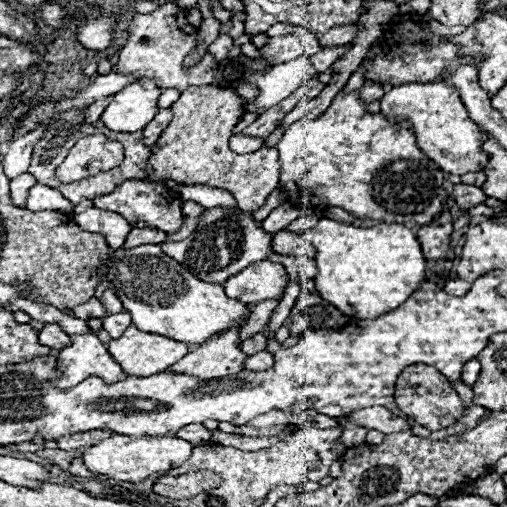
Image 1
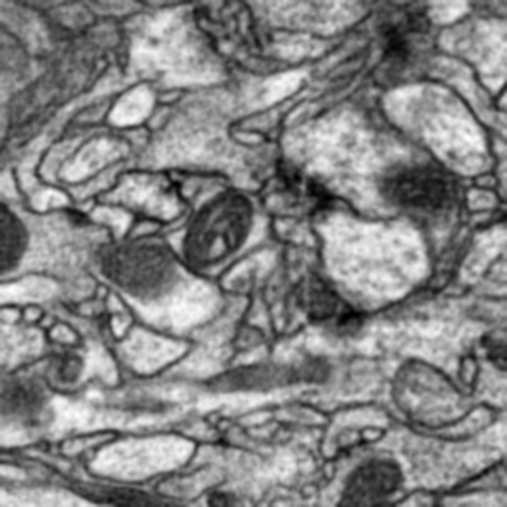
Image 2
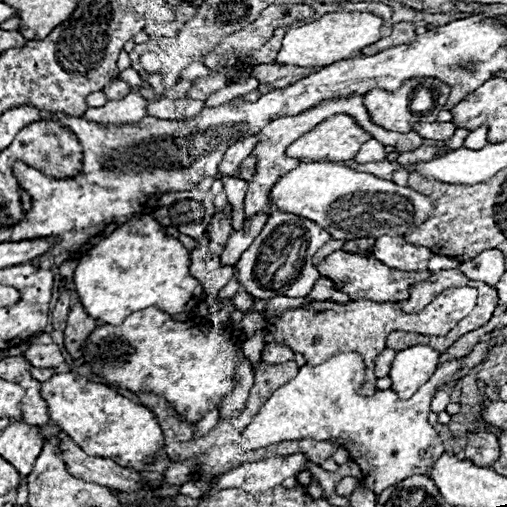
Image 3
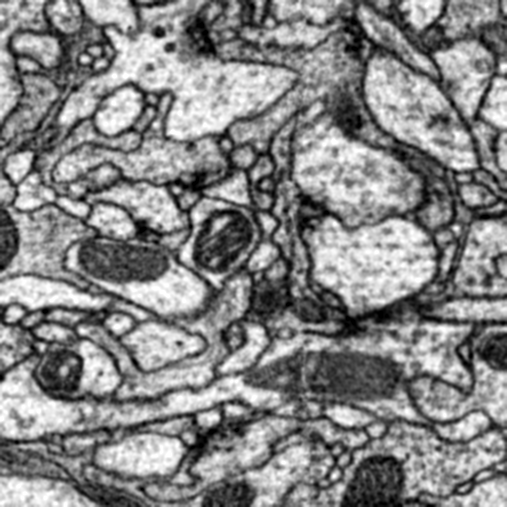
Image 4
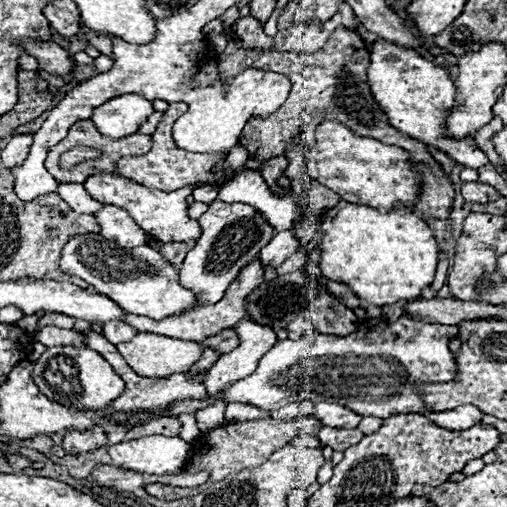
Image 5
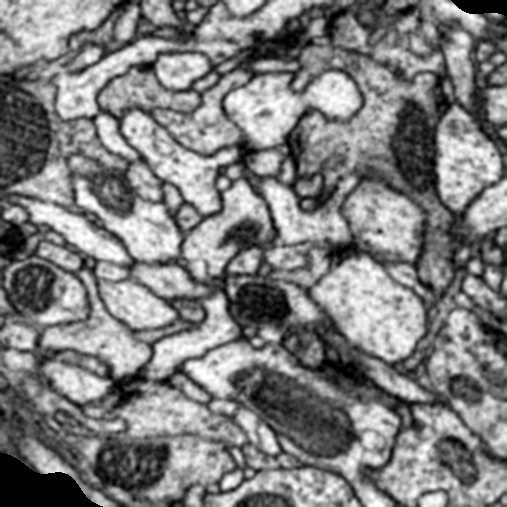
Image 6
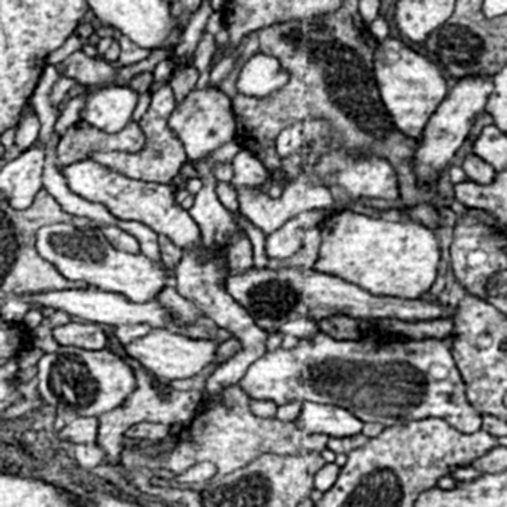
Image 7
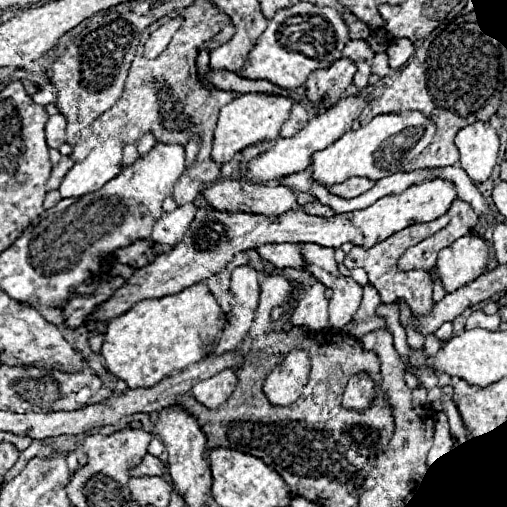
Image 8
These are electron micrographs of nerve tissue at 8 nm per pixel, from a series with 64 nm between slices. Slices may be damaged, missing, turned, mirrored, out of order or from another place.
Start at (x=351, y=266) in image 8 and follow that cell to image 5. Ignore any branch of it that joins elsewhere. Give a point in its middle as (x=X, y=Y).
(x=168, y=168)

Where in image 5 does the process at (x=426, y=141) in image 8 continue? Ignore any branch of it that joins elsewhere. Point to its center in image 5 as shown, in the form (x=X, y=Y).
(x=139, y=280)

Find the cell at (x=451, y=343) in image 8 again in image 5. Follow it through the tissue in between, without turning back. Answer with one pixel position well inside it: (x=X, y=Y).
(x=113, y=8)

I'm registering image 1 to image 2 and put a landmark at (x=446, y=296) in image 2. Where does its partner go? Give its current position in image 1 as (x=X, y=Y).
(x=448, y=296)

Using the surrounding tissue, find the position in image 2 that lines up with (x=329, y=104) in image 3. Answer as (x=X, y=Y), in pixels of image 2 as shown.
(x=152, y=387)

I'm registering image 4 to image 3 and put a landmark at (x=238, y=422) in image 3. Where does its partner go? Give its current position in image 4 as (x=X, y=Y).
(x=298, y=94)

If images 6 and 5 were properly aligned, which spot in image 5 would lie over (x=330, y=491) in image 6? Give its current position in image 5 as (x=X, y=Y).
(x=416, y=428)

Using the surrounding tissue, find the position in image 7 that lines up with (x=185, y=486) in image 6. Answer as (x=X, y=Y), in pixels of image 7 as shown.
(x=289, y=504)

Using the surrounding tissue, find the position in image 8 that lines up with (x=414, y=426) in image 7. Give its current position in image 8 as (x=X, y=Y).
(x=21, y=228)

